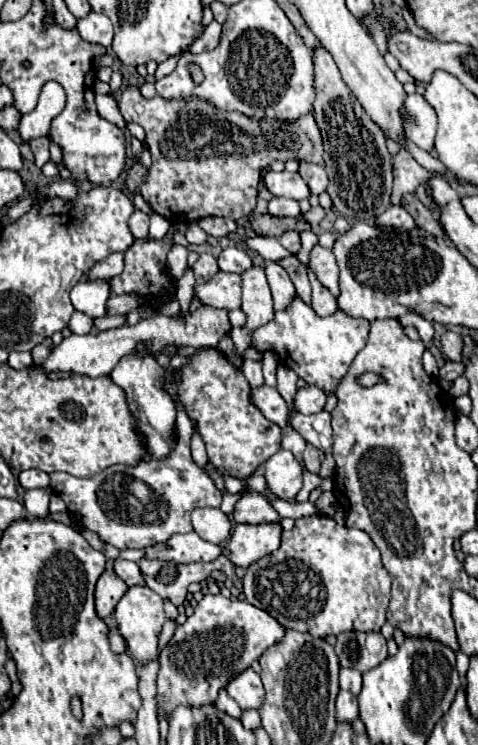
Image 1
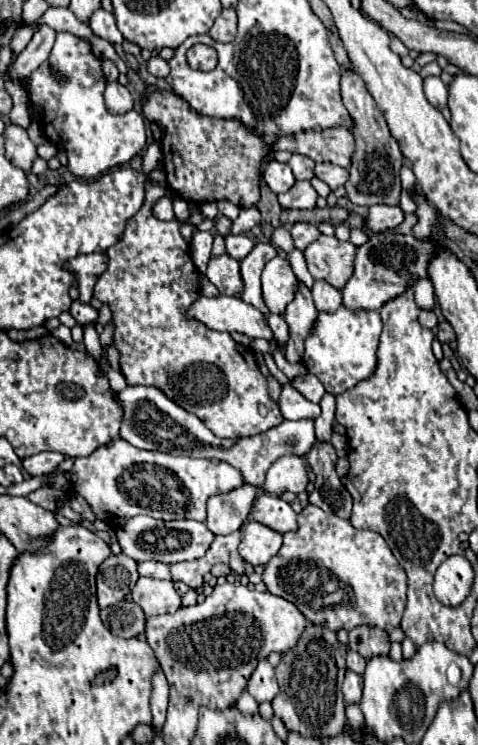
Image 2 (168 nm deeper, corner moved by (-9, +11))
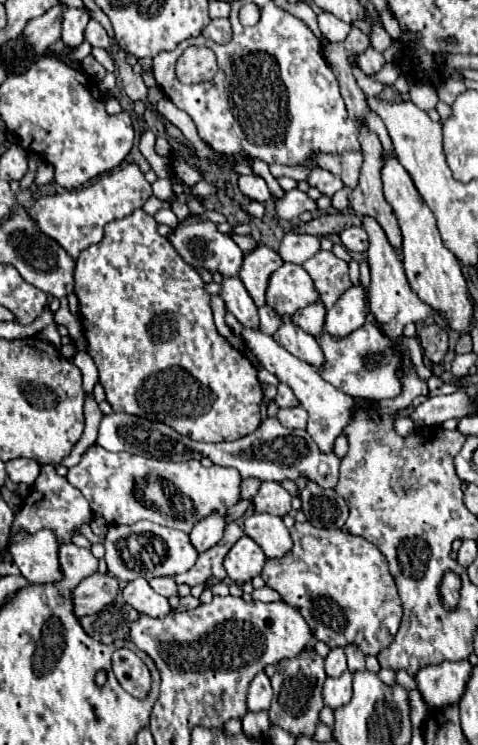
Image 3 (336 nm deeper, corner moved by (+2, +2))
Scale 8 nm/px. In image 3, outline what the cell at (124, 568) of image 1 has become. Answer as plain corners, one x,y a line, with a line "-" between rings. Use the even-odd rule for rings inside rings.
159,576
159,578
151,578
149,580
149,586
157,592
157,594
161,594
161,596
175,596
177,594
177,584
173,582
173,578
169,578
169,576

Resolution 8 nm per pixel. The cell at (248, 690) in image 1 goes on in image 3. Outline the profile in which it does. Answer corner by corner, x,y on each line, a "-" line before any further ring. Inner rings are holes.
259,672
251,684
249,684
249,692
247,692
247,708
251,712
259,712
259,710
269,710
269,702
273,698
273,690
269,684
269,678
265,676
265,672

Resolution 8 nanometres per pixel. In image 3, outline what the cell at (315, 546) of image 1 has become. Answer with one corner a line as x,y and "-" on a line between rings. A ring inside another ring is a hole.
295,522
289,532
293,538
293,548
285,556
265,562
261,572
265,584
279,592
281,600
293,606
305,618
313,636
327,646
345,648
347,644
355,644
363,650
363,654
379,654
379,650
389,646
397,634
403,610
385,556
365,538
343,534
341,530
315,528
309,522

